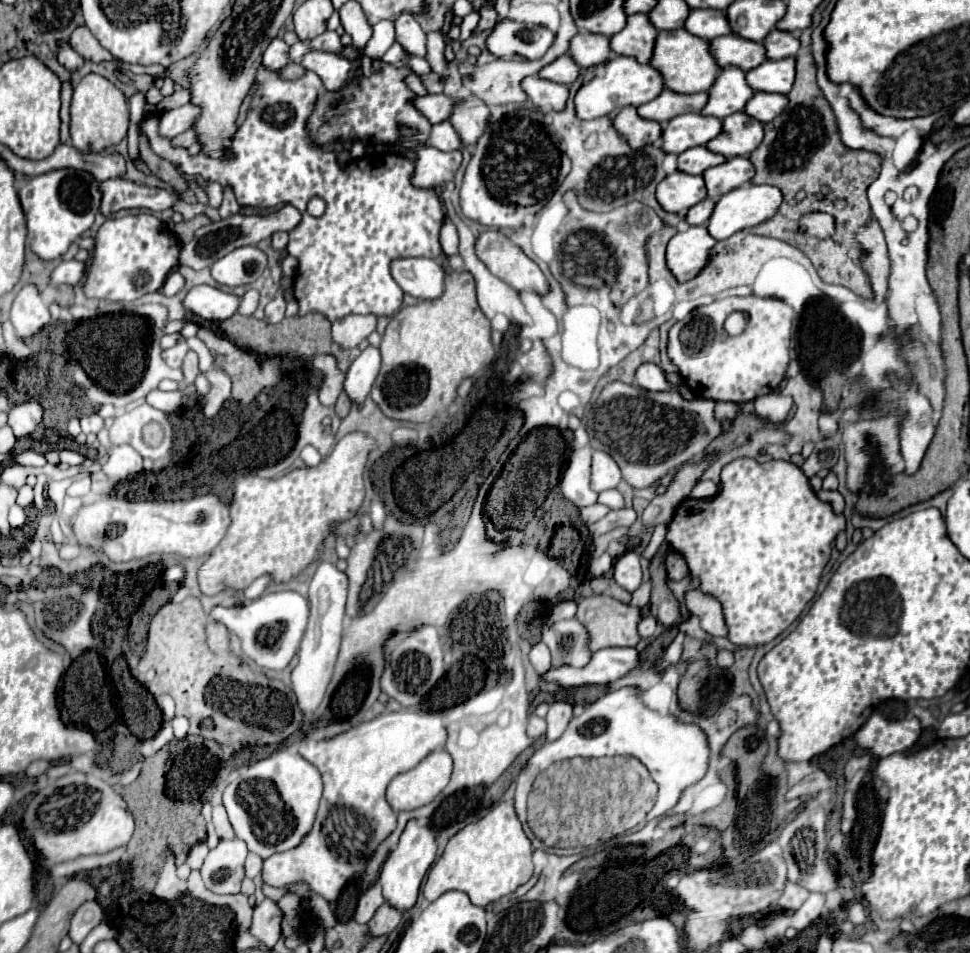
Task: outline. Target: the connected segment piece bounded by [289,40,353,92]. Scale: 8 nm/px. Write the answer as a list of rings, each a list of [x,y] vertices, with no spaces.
[[[301,40],[291,46],[289,56],[291,56],[291,62],[303,64],[307,70],[315,72],[321,78],[323,88],[329,92],[343,88],[353,74],[353,64],[349,60],[345,60],[337,54],[309,50],[307,42],[301,42]]]

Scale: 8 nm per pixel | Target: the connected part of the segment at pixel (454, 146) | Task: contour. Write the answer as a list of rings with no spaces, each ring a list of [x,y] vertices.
[[[439,122],[431,128],[431,134],[429,134],[429,140],[427,140],[431,146],[443,150],[443,152],[451,152],[451,150],[463,150],[463,142],[457,134],[457,130],[451,126],[451,122]]]

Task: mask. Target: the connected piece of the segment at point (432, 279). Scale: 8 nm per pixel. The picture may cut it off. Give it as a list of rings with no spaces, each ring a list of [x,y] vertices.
[[[403,258],[393,262],[391,274],[405,294],[417,300],[437,300],[443,296],[445,272],[429,258]]]

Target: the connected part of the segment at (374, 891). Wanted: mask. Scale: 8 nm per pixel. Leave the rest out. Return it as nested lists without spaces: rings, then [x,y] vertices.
[[[375,882],[359,900],[357,910],[355,910],[355,920],[359,924],[367,924],[373,914],[377,912],[377,908],[383,904],[383,894],[381,894],[381,886]]]

